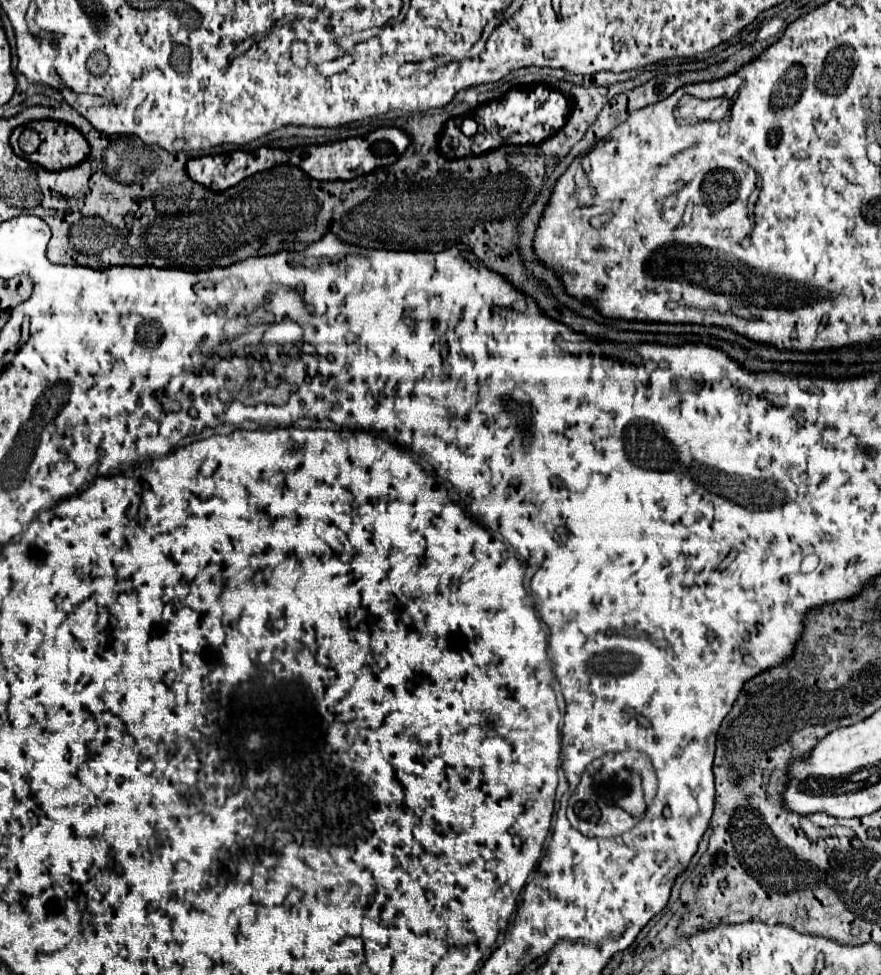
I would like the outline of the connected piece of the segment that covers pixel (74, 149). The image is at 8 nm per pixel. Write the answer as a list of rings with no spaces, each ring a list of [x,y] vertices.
[[[44,119],[44,121],[32,121],[26,127],[38,131],[40,141],[42,141],[38,151],[32,155],[22,153],[22,149],[18,147],[18,137],[22,133],[22,127],[12,131],[10,145],[14,147],[16,155],[20,155],[20,157],[24,157],[24,159],[48,169],[48,171],[76,167],[78,163],[82,163],[90,155],[90,145],[84,139],[84,135],[68,123]]]

